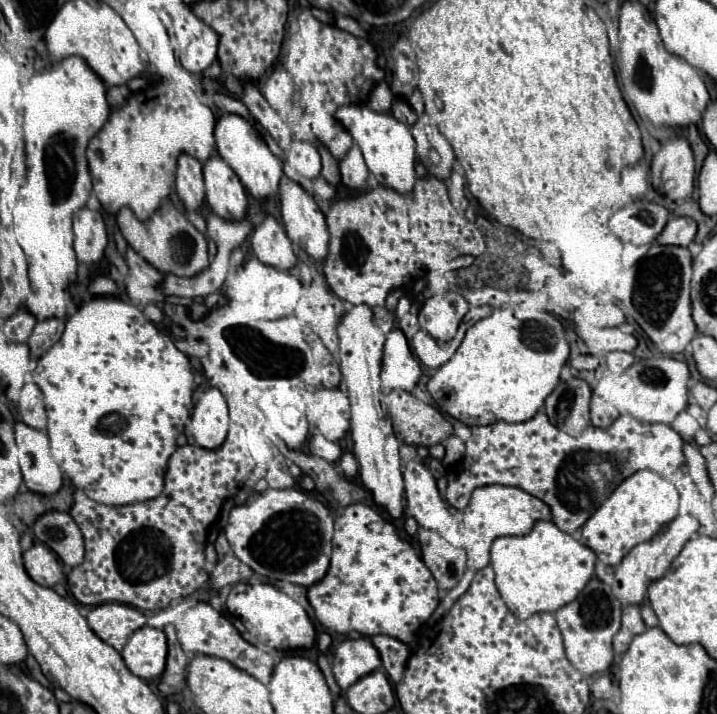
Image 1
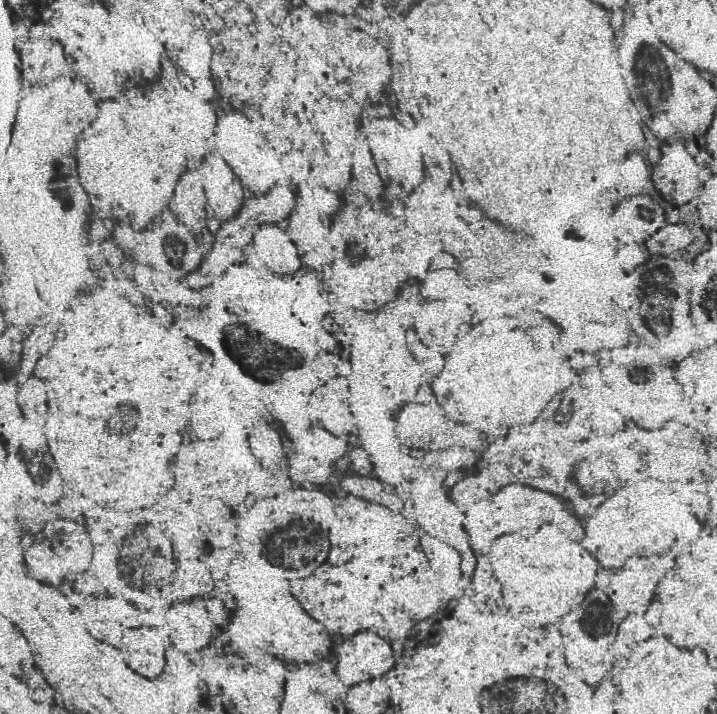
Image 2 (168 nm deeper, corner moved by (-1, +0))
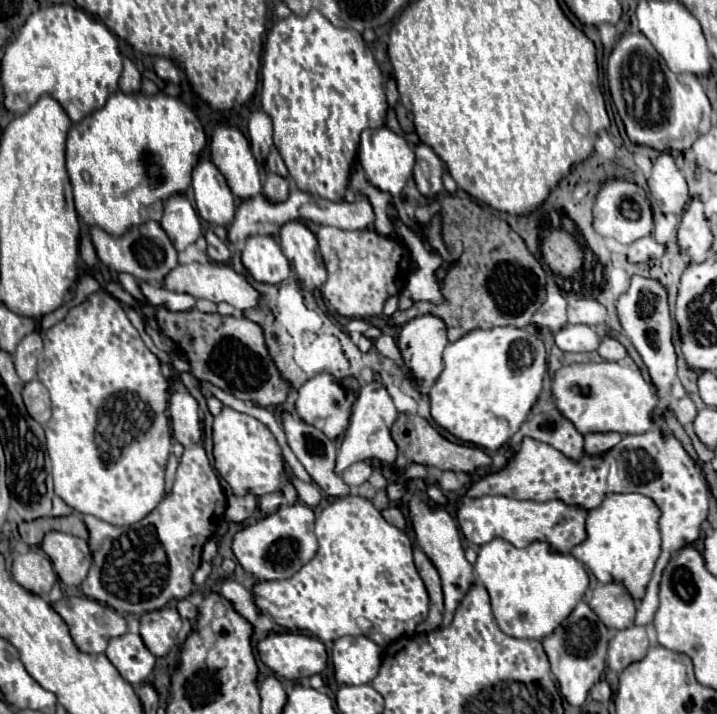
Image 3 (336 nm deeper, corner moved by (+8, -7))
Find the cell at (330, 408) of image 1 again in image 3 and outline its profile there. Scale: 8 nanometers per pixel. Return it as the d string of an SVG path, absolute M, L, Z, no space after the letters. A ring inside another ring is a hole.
M329 373L315 375L299 391L297 415L321 429L327 437L337 439L349 425L353 397Z

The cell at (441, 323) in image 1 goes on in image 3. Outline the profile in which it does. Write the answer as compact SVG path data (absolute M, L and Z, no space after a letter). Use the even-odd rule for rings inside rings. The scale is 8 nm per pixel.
M431 313L411 319L399 333L403 361L407 367L411 367L417 379L423 379L427 387L431 387L443 371L441 353L447 343L447 325L443 325L443 319Z

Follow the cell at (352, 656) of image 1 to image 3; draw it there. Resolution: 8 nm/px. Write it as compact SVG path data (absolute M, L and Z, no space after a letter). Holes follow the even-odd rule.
M341 637L335 641L331 659L335 679L341 685L371 683L381 665L381 647L367 637Z

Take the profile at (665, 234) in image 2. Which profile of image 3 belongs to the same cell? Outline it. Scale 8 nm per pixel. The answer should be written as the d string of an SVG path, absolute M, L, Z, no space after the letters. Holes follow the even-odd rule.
M649 235L649 237L643 237L643 239L639 239L639 241L635 241L635 243L629 245L629 249L627 249L627 259L629 259L631 263L651 261L651 259L661 257L665 251L667 251L667 247L661 245L661 243L657 243L657 241Z

